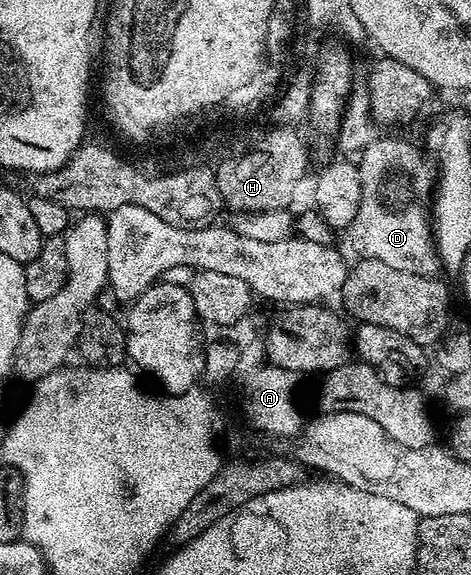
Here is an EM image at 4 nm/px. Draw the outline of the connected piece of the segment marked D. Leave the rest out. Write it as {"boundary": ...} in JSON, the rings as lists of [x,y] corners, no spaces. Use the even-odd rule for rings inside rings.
{"boundary":[[[383,136],[373,140],[358,156],[362,202],[350,229],[352,248],[361,259],[378,258],[380,262],[386,262],[386,266],[394,266],[394,270],[406,270],[406,274],[437,275],[442,265],[435,247],[430,213],[430,203],[437,187],[437,169],[433,161],[423,151],[420,153],[410,141]]]}

